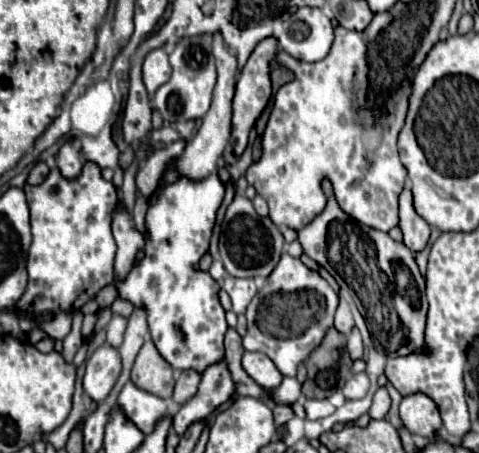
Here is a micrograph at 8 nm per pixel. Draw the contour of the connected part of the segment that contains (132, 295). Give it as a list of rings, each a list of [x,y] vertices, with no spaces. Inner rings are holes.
[[[212,174],[202,182],[180,178],[178,182],[160,188],[156,196],[152,198],[148,214],[146,214],[146,228],[150,232],[150,238],[146,240],[144,258],[132,266],[124,282],[116,282],[122,298],[130,300],[134,306],[146,308],[152,342],[158,348],[160,356],[174,370],[194,370],[202,374],[208,366],[224,358],[224,334],[228,330],[228,324],[226,324],[224,308],[218,300],[220,284],[214,278],[210,278],[210,274],[200,272],[196,268],[198,260],[208,250],[216,212],[222,200],[224,200],[224,184],[220,182],[218,174]]]

